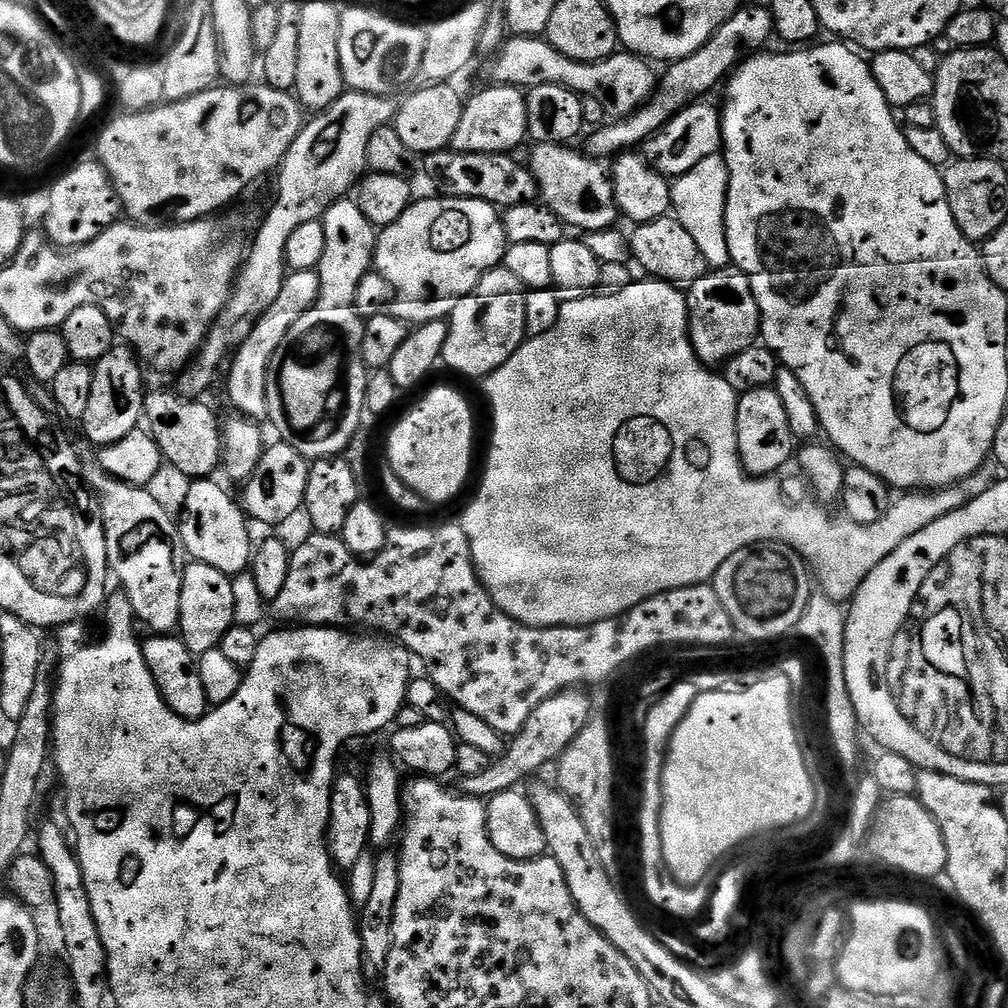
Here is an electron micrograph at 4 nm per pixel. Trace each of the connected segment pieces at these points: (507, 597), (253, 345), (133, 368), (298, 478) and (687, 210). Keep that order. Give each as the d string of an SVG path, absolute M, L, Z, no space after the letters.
M636 278L624 288L605 291L605 296L580 294L575 298L565 299L560 306L558 322L554 322L554 326L546 330L546 334L525 339L517 352L483 381L484 392L492 403L492 445L488 448L484 481L481 482L476 497L469 502L462 523L481 584L492 595L492 601L510 618L531 628L577 628L580 624L619 618L635 604L657 596L659 592L709 583L718 566L722 566L722 562L726 562L726 558L730 558L734 550L761 544L764 540L782 540L793 545L814 573L824 595L832 600L848 602L856 595L870 570L874 570L874 566L885 560L906 538L918 534L918 530L930 526L930 522L958 510L963 504L969 504L975 496L983 494L985 481L980 481L980 476L976 474L959 483L949 484L947 488L937 488L935 491L916 490L911 494L901 495L904 497L897 504L895 501L888 512L873 524L859 524L845 514L838 514L832 520L829 509L824 506L816 506L813 512L808 508L800 508L797 512L788 508L779 486L771 484L771 479L753 478L744 471L736 433L738 393L719 371L701 363L696 351L692 349L692 337L688 334L687 295L667 280L643 279Z
M289 271L284 284L278 290L278 298L265 308L250 335L235 349L232 369L228 372L228 396L236 403L235 411L249 418L261 418L270 412L270 369L272 359L286 336L286 330L294 324L301 314L312 307L320 293L320 278L315 271Z
M114 346L94 364L94 386L90 386L90 406L82 418L84 432L95 446L113 444L141 423L144 414L146 383L140 373L141 361L128 346Z
M269 443L252 475L243 481L245 513L260 524L280 524L296 511L299 513L304 506L309 467L309 461L304 461L303 454L294 445Z
M723 155L705 156L684 176L672 184L672 207L675 219L694 238L701 261L713 269L729 263L728 239L726 238L726 198L728 197L728 167Z

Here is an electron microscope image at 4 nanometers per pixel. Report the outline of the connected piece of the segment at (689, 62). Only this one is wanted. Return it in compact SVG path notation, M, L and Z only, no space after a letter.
M748 4L737 8L735 14L718 31L703 44L694 54L677 60L671 65L672 68L658 84L658 91L641 107L631 115L617 119L616 124L605 123L597 127L596 132L588 140L587 151L593 157L605 158L604 156L615 157L633 146L639 145L648 139L657 128L662 127L671 116L675 116L680 109L693 103L703 92L708 92L720 79L723 81L747 57L749 54L756 54L768 39L773 39L774 29L772 27L772 10L760 4Z

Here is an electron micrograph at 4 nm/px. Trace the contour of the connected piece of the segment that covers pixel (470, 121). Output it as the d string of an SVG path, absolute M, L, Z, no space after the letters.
M492 84L481 92L464 100L462 118L458 122L458 130L454 130L451 147L457 152L499 152L511 153L512 148L519 146L528 136L528 101L525 93L515 84Z

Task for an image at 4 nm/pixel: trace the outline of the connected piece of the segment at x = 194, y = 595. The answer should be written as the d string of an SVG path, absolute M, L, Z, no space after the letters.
M199 562L189 563L185 567L182 578L180 623L178 625L178 635L184 645L193 654L218 648L226 630L232 627L235 620L232 577L227 576L222 570L214 570L214 566L206 566Z

